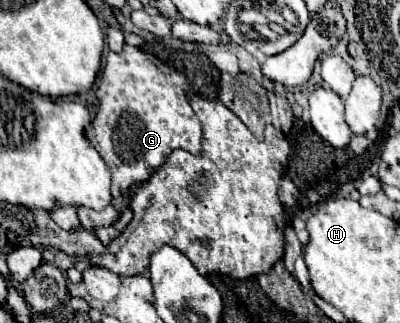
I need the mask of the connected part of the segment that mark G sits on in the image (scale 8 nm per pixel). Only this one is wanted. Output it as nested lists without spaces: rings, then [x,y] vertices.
[[[127,45],[121,53],[107,53],[105,69],[101,73],[101,83],[97,87],[99,109],[93,119],[95,139],[99,143],[99,153],[111,173],[111,195],[119,197],[135,183],[145,183],[167,159],[173,149],[187,149],[199,155],[201,145],[201,123],[193,113],[187,99],[187,79],[183,73],[171,69],[155,55],[141,51],[139,47]]]

